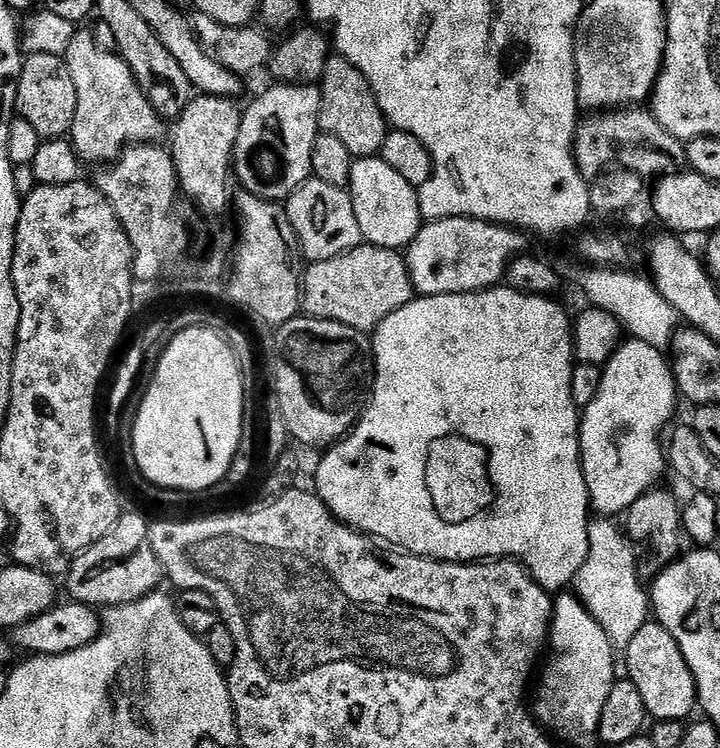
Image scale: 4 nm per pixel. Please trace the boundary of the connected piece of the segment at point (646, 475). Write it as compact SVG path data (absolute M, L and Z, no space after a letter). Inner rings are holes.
M625 339L620 347L616 349L608 363L603 365L604 373L602 374L602 386L598 386L598 398L594 398L594 402L590 402L588 408L583 409L582 419L580 422L580 461L584 467L584 477L586 478L586 486L588 487L588 498L593 509L596 508L601 517L616 518L616 515L627 513L630 506L634 506L634 502L638 502L638 498L642 498L642 494L646 494L650 489L657 487L661 483L660 480L664 476L664 468L666 472L666 448L662 443L662 433L673 423L672 415L676 412L676 400L678 401L678 389L676 386L676 378L672 374L672 365L666 359L665 353L661 349L654 346L646 346L646 342Z

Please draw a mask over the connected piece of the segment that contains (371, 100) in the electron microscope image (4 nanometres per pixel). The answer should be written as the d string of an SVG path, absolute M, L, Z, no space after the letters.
M329 55L324 67L324 77L318 81L318 87L320 90L320 132L334 134L334 138L340 139L354 158L372 158L380 153L382 142L386 142L388 137L390 125L370 90L370 82L366 82L366 78L359 70L344 56Z

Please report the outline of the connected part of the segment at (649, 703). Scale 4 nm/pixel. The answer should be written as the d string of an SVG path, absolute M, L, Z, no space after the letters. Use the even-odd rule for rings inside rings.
M649 622L634 634L626 653L628 659L627 679L638 686L642 694L642 702L646 702L646 710L653 721L689 719L692 711L697 711L697 690L694 674L683 657L678 642L673 634L662 627L660 623Z

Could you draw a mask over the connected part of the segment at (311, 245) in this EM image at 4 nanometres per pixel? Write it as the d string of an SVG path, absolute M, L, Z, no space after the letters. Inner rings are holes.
M310 178L294 195L288 197L286 201L286 211L288 220L292 223L292 229L296 231L299 251L303 253L309 261L334 258L338 254L350 251L351 248L357 248L358 245L362 243L358 218L354 214L354 206L352 205L352 197L343 188L326 186L326 182Z

